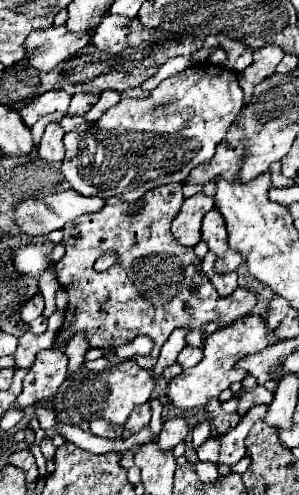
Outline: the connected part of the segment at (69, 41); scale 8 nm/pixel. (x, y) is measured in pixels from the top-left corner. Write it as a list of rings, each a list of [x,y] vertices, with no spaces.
[[[67,27],[35,29],[25,39],[25,61],[37,71],[53,71],[61,61],[73,57],[81,47],[89,43],[89,37],[81,39],[67,31]]]

